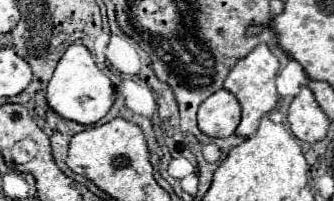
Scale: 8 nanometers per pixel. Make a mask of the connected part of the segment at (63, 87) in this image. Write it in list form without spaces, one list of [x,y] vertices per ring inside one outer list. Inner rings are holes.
[[[69,46],[67,52],[61,56],[53,78],[47,86],[47,102],[53,112],[57,112],[65,120],[73,120],[85,126],[97,124],[115,102],[115,88],[113,82],[97,68],[93,56],[85,46]]]

